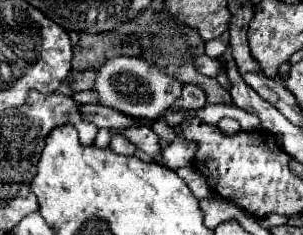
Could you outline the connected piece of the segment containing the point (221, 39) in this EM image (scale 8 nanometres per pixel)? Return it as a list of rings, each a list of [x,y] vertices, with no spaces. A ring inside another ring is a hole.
[[[223,32],[221,36],[217,36],[217,38],[213,38],[205,44],[205,54],[213,56],[213,58],[219,58],[219,56],[223,56],[227,44],[229,44],[229,38],[227,38],[227,32]]]

